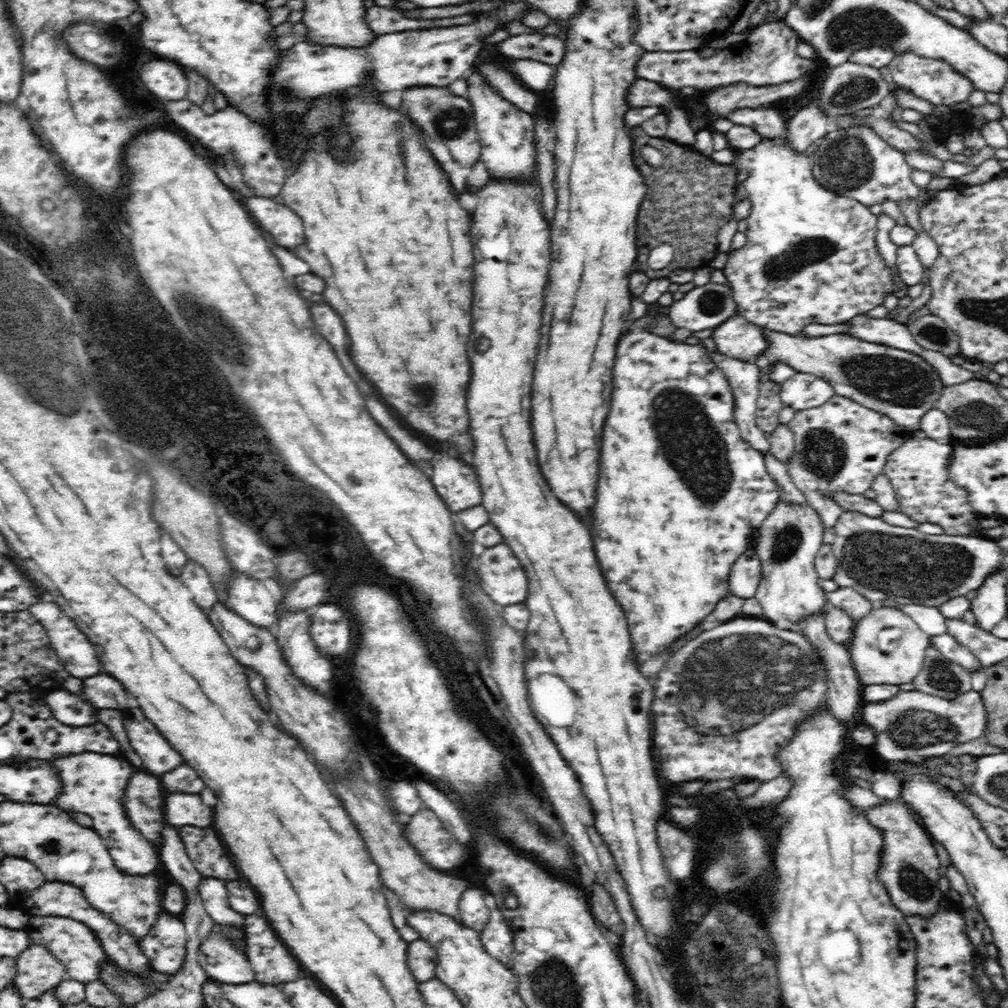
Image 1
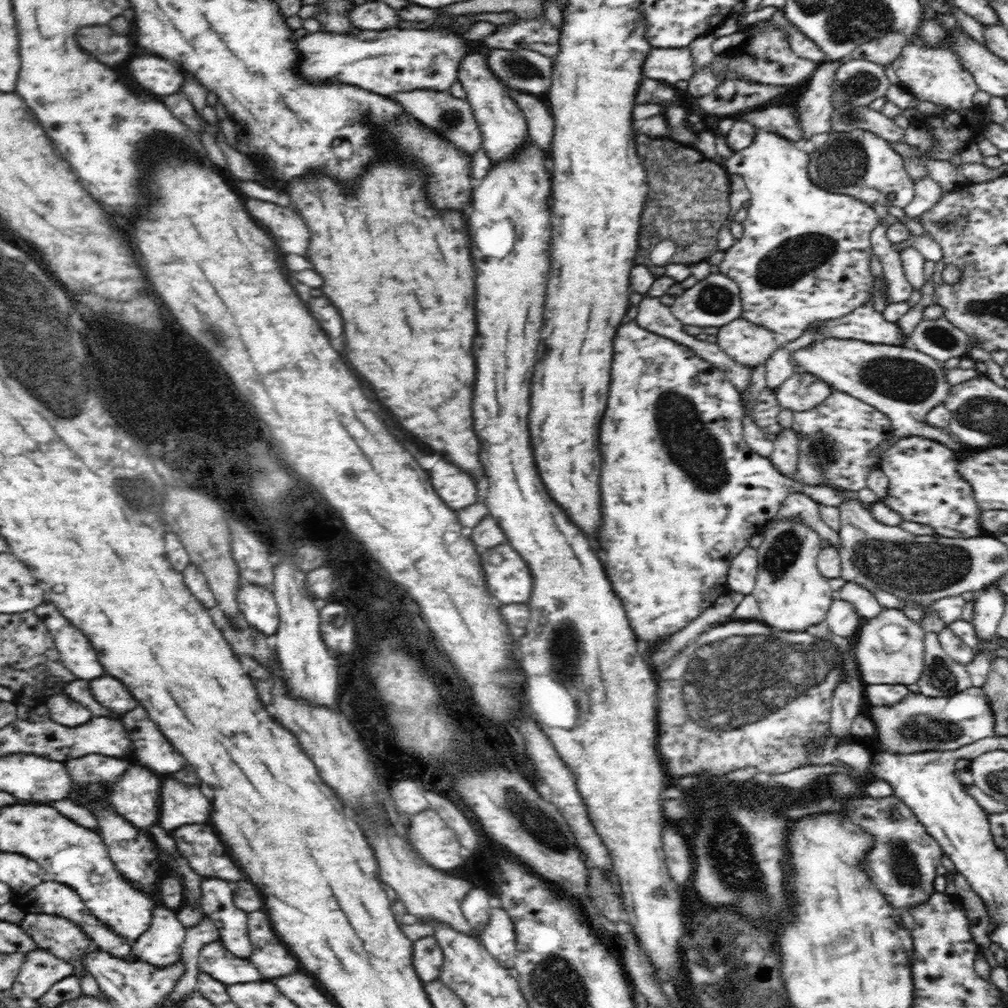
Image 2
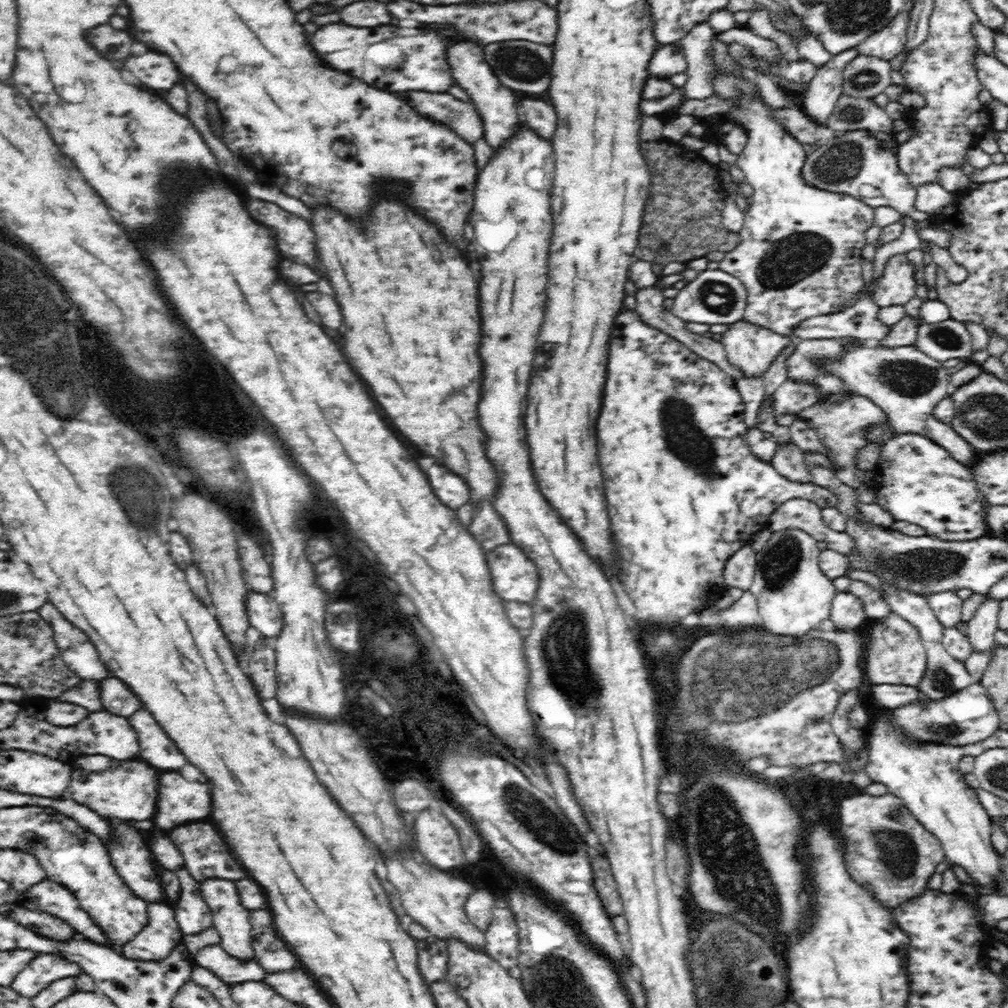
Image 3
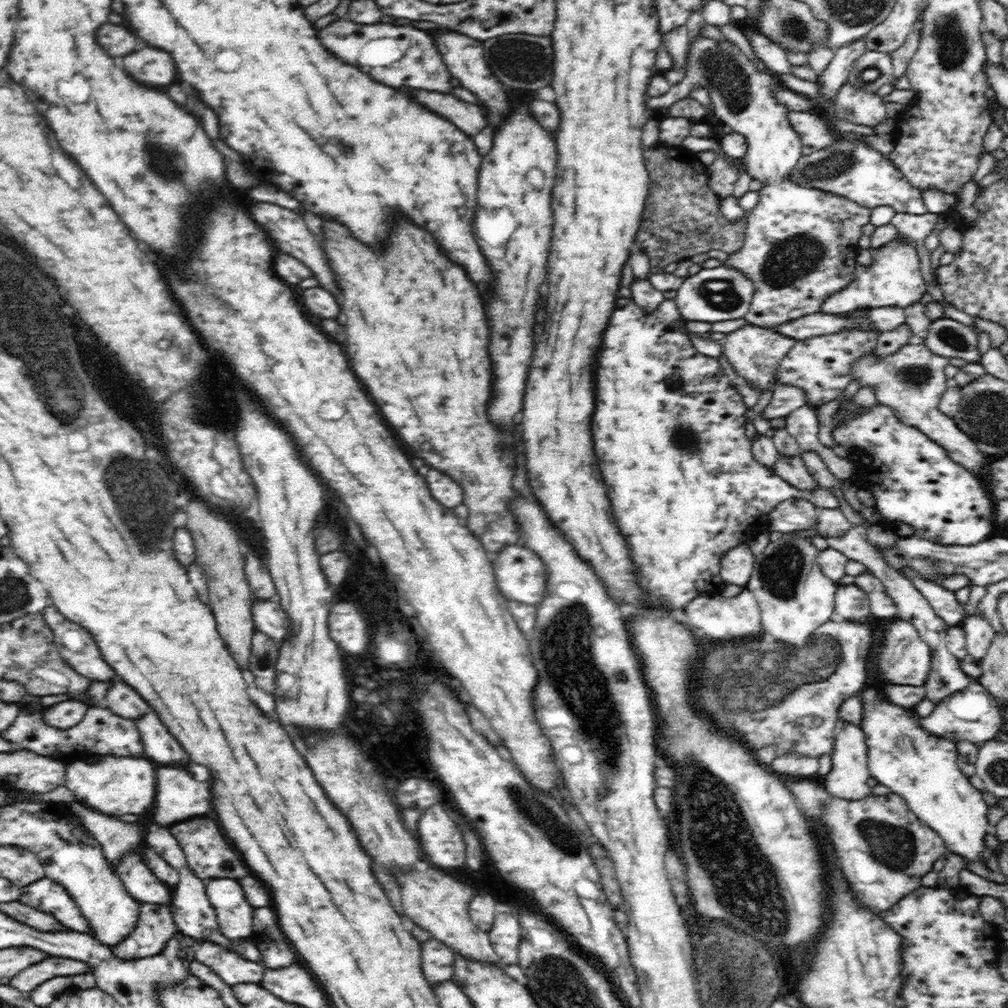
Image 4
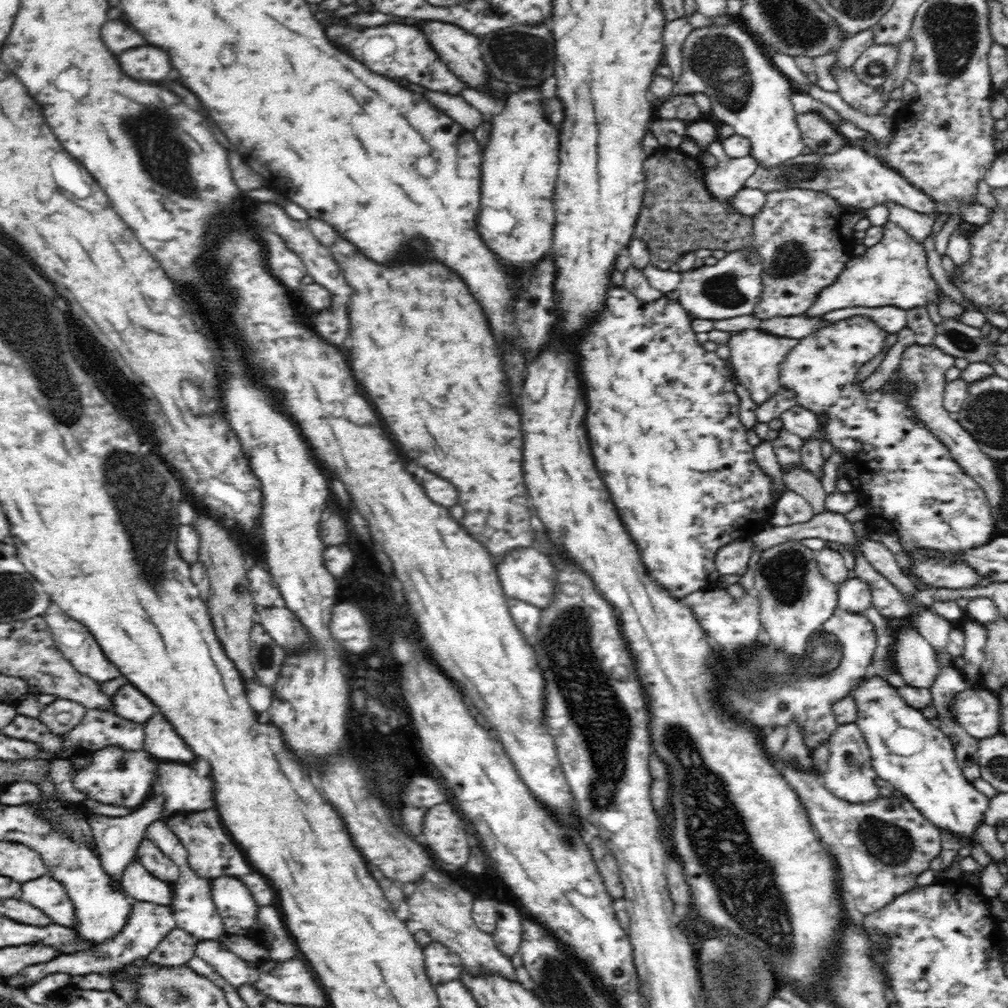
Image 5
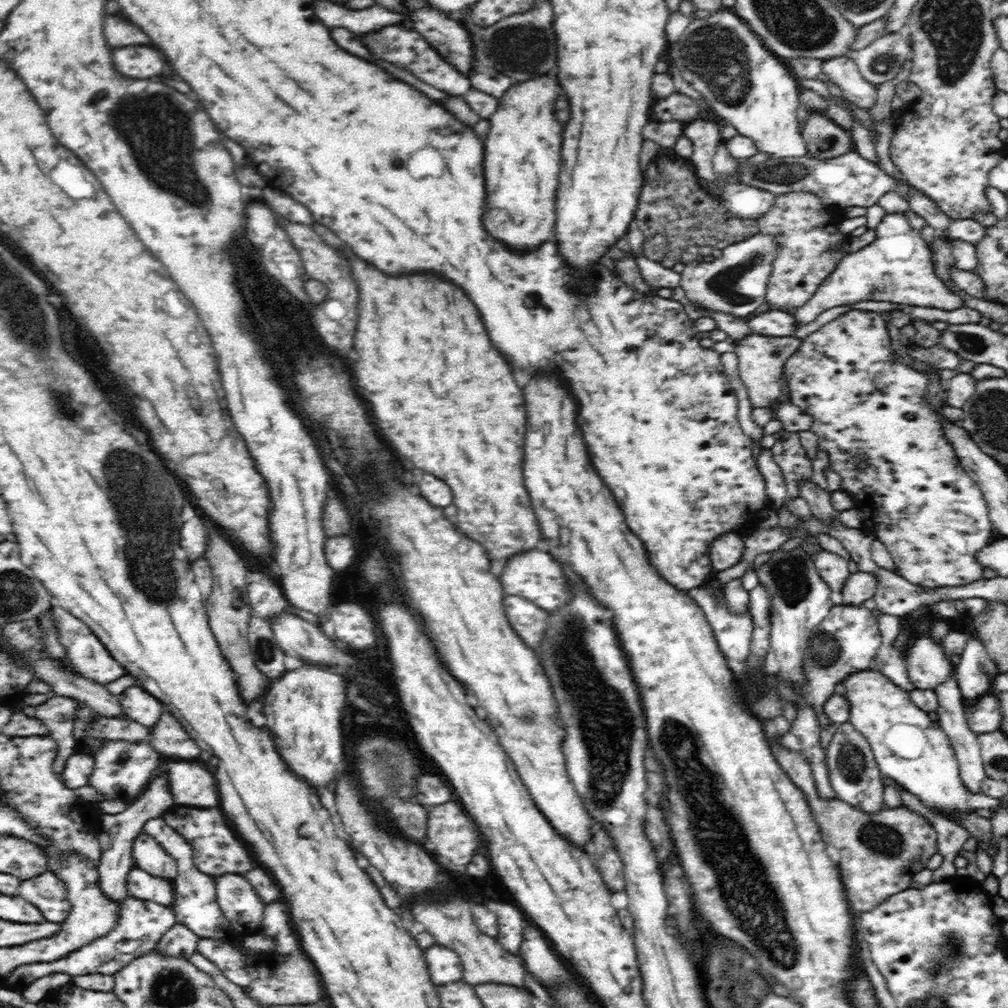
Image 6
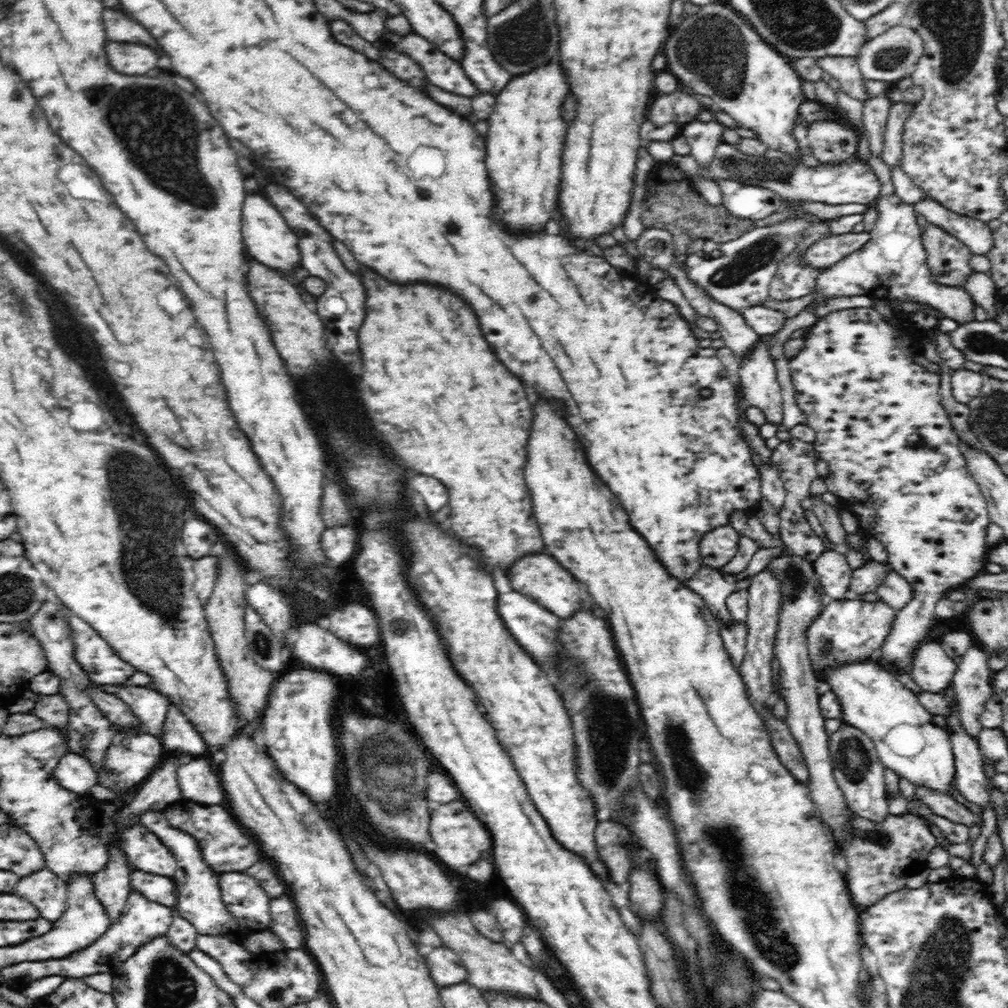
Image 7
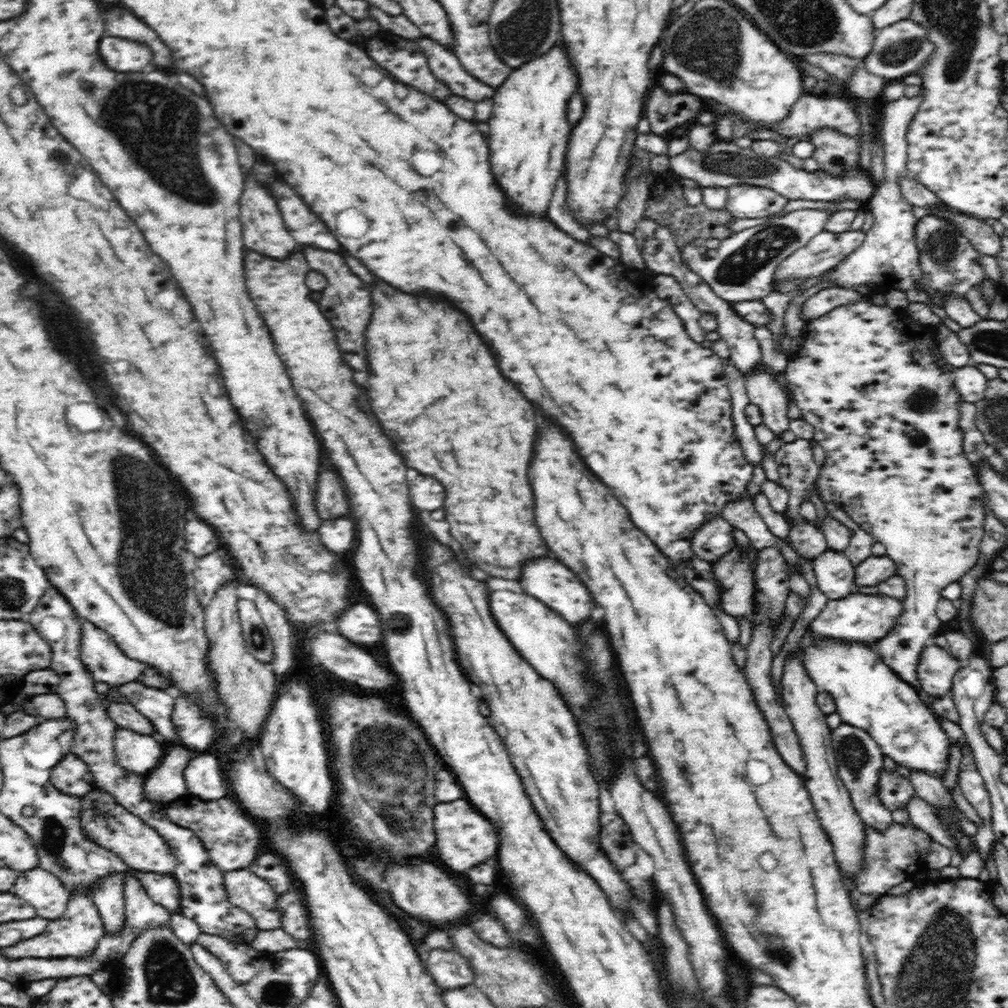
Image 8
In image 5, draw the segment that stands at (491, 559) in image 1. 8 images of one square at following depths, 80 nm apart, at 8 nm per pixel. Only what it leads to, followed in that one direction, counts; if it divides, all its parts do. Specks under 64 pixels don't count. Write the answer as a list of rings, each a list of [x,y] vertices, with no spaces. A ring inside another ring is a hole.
[[[522,548],[522,550],[512,550],[510,554],[502,557],[502,562],[495,566],[496,572],[502,585],[504,594],[510,598],[529,602],[538,608],[547,607],[555,597],[555,568],[549,556],[544,556],[542,552],[532,548]]]

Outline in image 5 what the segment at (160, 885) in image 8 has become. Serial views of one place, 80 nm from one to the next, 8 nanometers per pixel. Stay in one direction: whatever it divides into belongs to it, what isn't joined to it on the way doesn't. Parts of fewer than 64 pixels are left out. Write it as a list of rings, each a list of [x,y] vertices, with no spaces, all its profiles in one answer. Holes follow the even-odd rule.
[[[136,860],[123,870],[121,886],[125,894],[135,901],[158,903],[168,906],[173,899],[172,884],[150,874],[142,863]]]

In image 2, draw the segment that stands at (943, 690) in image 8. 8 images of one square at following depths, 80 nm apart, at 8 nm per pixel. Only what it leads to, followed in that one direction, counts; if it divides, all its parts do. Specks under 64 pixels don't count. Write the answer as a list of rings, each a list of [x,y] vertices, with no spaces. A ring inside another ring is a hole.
[[[882,609],[877,617],[863,619],[854,635],[853,658],[864,685],[902,684],[914,688],[924,670],[924,629],[900,609]]]

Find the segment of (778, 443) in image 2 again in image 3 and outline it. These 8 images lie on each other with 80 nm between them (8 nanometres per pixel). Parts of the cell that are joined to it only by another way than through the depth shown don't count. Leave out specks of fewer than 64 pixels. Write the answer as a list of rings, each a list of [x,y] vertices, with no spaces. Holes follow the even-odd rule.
[[[792,441],[777,445],[776,452],[770,460],[773,468],[792,481],[812,483],[812,475],[806,463],[804,463],[802,449]]]

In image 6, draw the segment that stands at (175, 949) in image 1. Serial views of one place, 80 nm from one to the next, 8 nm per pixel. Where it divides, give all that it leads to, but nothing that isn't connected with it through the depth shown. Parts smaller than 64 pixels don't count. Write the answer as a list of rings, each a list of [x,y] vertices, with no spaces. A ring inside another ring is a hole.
[[[129,897],[122,902],[120,914],[120,920],[114,926],[114,930],[110,930],[102,939],[94,940],[91,944],[71,952],[68,956],[63,956],[56,962],[36,962],[36,964],[14,968],[14,972],[4,976],[2,982],[10,989],[22,992],[27,985],[32,984],[32,981],[52,973],[64,973],[71,977],[82,976],[82,974],[116,974],[138,956],[154,950],[163,934],[177,923],[172,907],[136,897]]]

